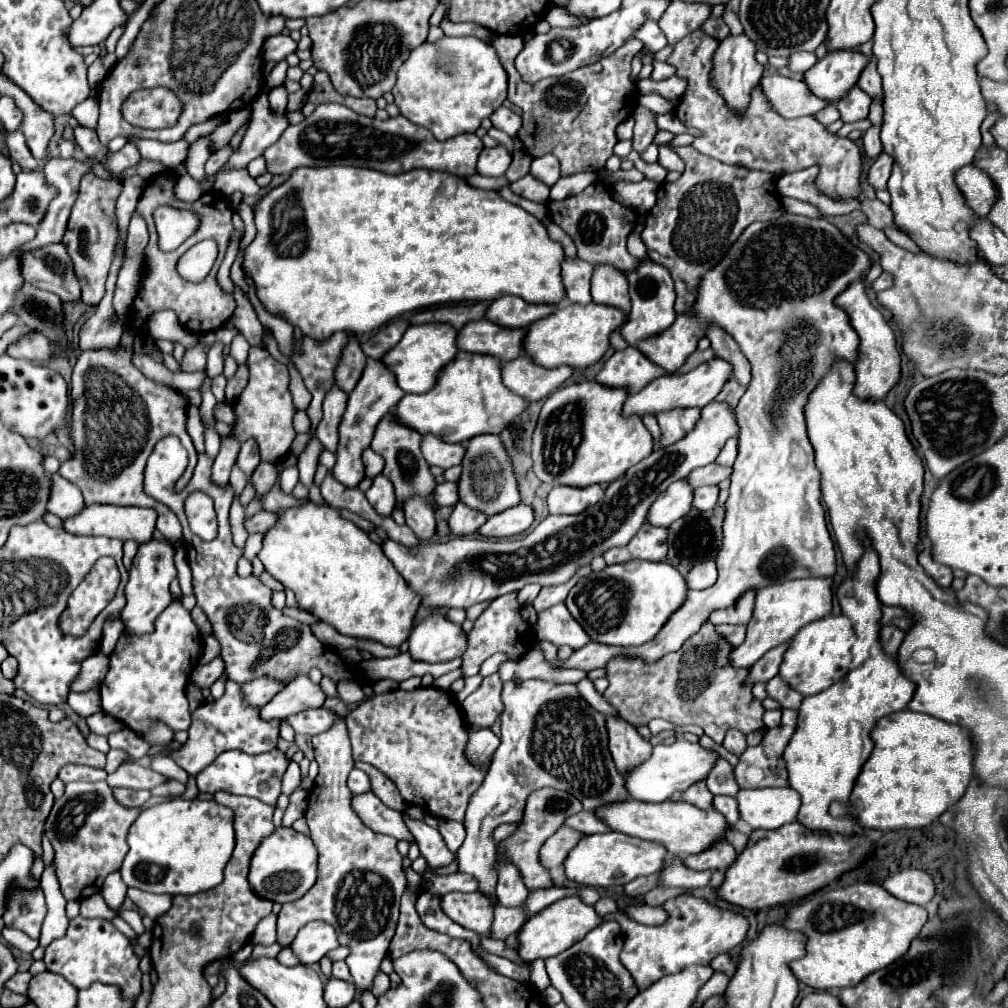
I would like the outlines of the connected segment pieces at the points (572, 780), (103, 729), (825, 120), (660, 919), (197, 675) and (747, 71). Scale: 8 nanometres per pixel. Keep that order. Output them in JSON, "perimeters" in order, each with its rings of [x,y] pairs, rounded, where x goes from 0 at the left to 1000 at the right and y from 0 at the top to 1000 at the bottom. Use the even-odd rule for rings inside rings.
{"perimeters":[[[[521,675],[515,681],[509,677],[501,677],[497,688],[501,704],[497,708],[497,738],[489,748],[489,756],[485,766],[477,778],[477,782],[469,788],[463,808],[461,808],[461,823],[463,831],[455,841],[455,863],[473,871],[475,885],[487,891],[487,895],[495,895],[491,887],[493,879],[493,863],[489,863],[493,839],[487,833],[489,823],[501,815],[515,815],[519,812],[521,794],[527,786],[535,782],[553,782],[563,784],[572,794],[578,796],[580,804],[590,804],[598,800],[598,796],[614,796],[616,792],[624,792],[616,780],[616,768],[612,766],[608,752],[602,744],[602,728],[600,728],[600,710],[588,704],[570,685],[568,679],[549,679],[541,675]]],[[[96,706],[92,710],[86,712],[86,720],[92,728],[100,728],[100,730],[106,730],[110,726],[116,726],[118,722],[122,722],[124,718],[120,718],[116,712],[104,708],[104,706]]],[[[822,103],[818,109],[811,111],[809,115],[811,115],[811,117],[813,117],[813,121],[814,121],[814,123],[818,123],[818,125],[826,123],[828,119],[832,119],[832,111],[830,111],[830,107],[828,107],[826,103]]],[[[624,899],[622,909],[626,913],[630,913],[634,917],[642,917],[642,919],[656,919],[664,911],[664,907],[656,899],[652,899],[652,901],[648,901],[648,899]]],[[[215,651],[205,659],[197,659],[195,665],[189,669],[189,675],[195,677],[197,683],[207,683],[219,669],[221,669],[221,657]]],[[[735,34],[735,36],[723,36],[719,40],[713,42],[713,48],[709,52],[709,67],[707,67],[707,79],[709,79],[709,87],[711,91],[715,91],[715,95],[721,99],[721,103],[727,109],[739,109],[739,105],[743,103],[743,91],[749,83],[753,83],[755,75],[757,75],[757,65],[749,62],[749,46],[747,42]]]]}

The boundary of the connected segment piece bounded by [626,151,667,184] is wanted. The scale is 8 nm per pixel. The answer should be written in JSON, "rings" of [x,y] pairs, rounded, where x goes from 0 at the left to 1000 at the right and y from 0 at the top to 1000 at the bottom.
{"rings":[[[627,150],[621,158],[628,159],[630,167],[632,167],[634,171],[638,171],[638,173],[640,173],[640,177],[642,177],[642,179],[646,179],[646,181],[656,183],[656,181],[658,181],[658,177],[662,175],[662,169],[660,169],[658,165],[654,165],[652,161],[648,161],[648,163],[646,163],[646,161],[636,159],[635,154],[630,150]]]}

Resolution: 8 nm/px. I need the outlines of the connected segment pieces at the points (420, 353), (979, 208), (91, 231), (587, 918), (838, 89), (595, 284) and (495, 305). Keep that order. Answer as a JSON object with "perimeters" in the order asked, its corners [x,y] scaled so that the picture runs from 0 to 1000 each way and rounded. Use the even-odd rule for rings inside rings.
{"perimeters":[[[[416,321],[416,323],[406,323],[400,335],[378,355],[378,359],[390,369],[394,383],[400,389],[406,391],[420,391],[430,385],[434,369],[447,359],[453,351],[451,343],[451,333],[453,329],[445,321]]],[[[955,165],[947,171],[947,183],[953,188],[959,204],[969,214],[979,214],[985,200],[989,198],[989,187],[983,177],[969,165]]],[[[88,171],[80,179],[80,188],[70,208],[63,242],[68,248],[76,274],[80,276],[80,288],[82,288],[80,298],[86,304],[98,304],[100,296],[104,294],[104,280],[118,240],[118,220],[114,212],[114,200],[120,192],[120,187],[122,187],[120,179],[102,179],[92,171]]],[[[559,891],[557,895],[551,895],[549,899],[545,899],[545,903],[537,903],[537,907],[531,907],[529,911],[525,911],[525,915],[517,921],[517,925],[513,927],[515,948],[521,954],[529,954],[533,950],[545,950],[545,948],[557,946],[559,942],[576,935],[582,929],[582,925],[586,925],[594,917],[596,917],[596,911],[586,899],[580,899],[574,891]]],[[[826,50],[805,65],[797,73],[797,79],[809,95],[828,101],[850,83],[850,77],[858,65],[860,60],[856,54],[848,50]]],[[[594,264],[588,270],[588,280],[586,280],[586,294],[588,300],[600,302],[600,304],[610,304],[620,312],[620,319],[624,317],[624,292],[622,292],[622,280],[620,272],[608,264]]],[[[497,294],[489,298],[481,310],[481,317],[501,325],[523,325],[527,319],[545,313],[551,304],[525,302],[515,294]]]]}

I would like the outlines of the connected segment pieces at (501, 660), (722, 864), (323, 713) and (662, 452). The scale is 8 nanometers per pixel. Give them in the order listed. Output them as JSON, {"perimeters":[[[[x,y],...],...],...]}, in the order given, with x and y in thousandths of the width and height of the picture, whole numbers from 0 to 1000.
{"perimeters":[[[[489,649],[485,655],[481,655],[481,659],[477,661],[477,671],[485,671],[489,667],[493,667],[497,663],[497,659],[501,659],[505,655],[503,649]]],[[[713,831],[707,839],[703,839],[703,843],[682,849],[680,857],[688,863],[719,863],[729,849],[729,841],[719,831]]],[[[318,700],[318,702],[309,702],[309,704],[301,704],[297,708],[291,708],[291,710],[283,712],[281,716],[289,718],[289,722],[295,728],[313,730],[313,728],[318,728],[318,726],[324,726],[330,720],[330,716],[334,716],[336,712],[338,712],[336,708]]],[[[705,399],[699,405],[695,405],[695,415],[691,417],[689,425],[680,435],[672,437],[670,440],[666,440],[662,444],[648,446],[640,456],[626,462],[626,466],[622,466],[616,474],[602,480],[598,496],[594,496],[590,502],[584,502],[576,510],[570,510],[570,512],[543,512],[537,520],[533,520],[527,528],[523,528],[517,534],[499,534],[499,536],[449,534],[449,536],[445,536],[441,540],[430,540],[430,538],[422,540],[422,538],[418,538],[408,548],[404,544],[400,544],[400,542],[394,542],[390,536],[380,536],[378,544],[384,550],[384,554],[390,558],[390,562],[402,571],[406,581],[410,585],[418,587],[420,599],[426,601],[426,603],[441,603],[441,601],[443,603],[465,603],[465,601],[469,601],[473,597],[489,595],[489,593],[495,593],[495,591],[503,589],[503,587],[513,587],[521,579],[527,579],[527,577],[531,577],[535,581],[559,579],[574,563],[584,562],[590,552],[598,552],[604,544],[620,542],[622,538],[626,538],[626,534],[632,530],[632,526],[638,522],[640,510],[642,510],[644,502],[648,500],[648,496],[658,486],[662,486],[664,480],[668,480],[670,476],[676,476],[686,466],[705,460],[711,454],[715,442],[727,433],[731,433],[729,411],[723,411],[723,407],[719,407],[719,403],[715,403],[711,399]]]]}

